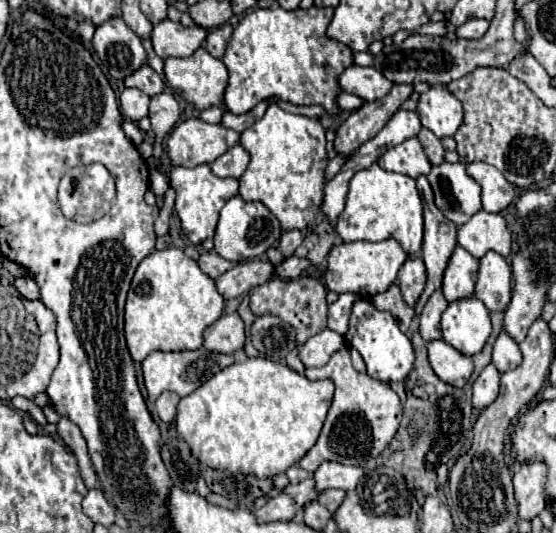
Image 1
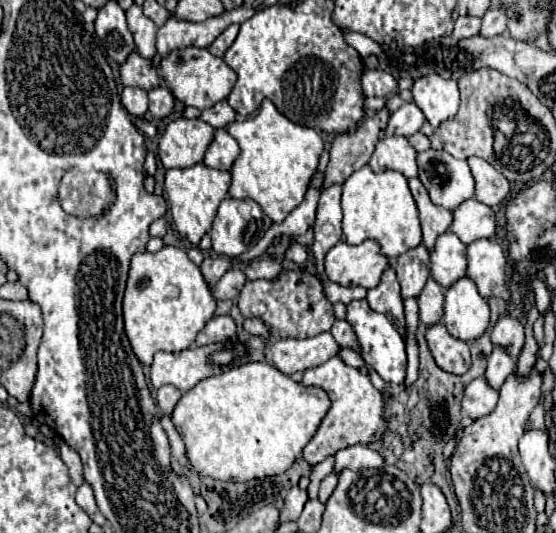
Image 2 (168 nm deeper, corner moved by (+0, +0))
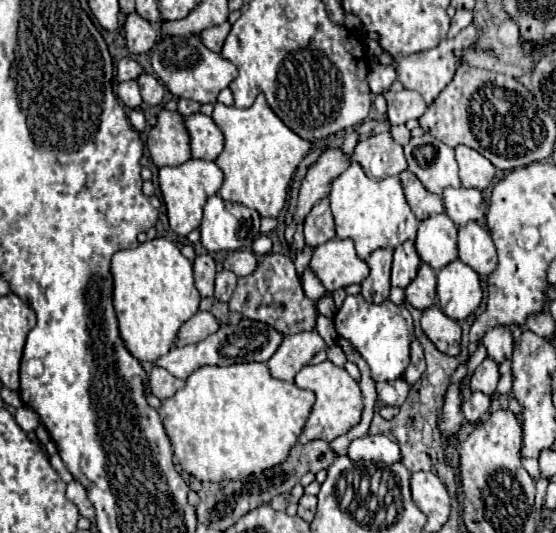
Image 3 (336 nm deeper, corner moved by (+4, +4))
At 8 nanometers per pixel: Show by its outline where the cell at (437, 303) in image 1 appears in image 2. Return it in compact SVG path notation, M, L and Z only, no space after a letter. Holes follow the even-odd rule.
M432 278L426 282L422 294L418 296L418 306L420 306L420 322L426 326L434 326L442 322L442 304L444 304L444 292L442 286L436 284Z

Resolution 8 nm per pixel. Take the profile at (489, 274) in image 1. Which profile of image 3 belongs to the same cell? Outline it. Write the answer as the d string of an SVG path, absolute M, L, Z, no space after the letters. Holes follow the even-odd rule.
M468 222L458 228L458 258L472 266L482 278L494 272L498 264L496 248L488 230L478 222Z

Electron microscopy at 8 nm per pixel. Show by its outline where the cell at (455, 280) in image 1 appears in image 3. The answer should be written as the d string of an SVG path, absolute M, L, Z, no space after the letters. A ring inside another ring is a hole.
M444 212L424 218L418 226L418 236L414 240L420 258L434 270L440 270L452 260L456 260L456 232L456 224Z

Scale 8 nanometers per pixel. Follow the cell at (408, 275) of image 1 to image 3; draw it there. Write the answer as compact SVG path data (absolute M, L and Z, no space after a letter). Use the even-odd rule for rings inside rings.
M406 240L404 244L400 244L400 246L394 250L392 286L406 288L406 286L412 282L412 278L416 276L420 262L422 262L422 260L420 260L420 256L418 256L412 240Z

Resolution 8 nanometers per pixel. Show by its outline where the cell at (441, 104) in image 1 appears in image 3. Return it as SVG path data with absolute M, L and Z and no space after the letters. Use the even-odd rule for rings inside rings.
M470 24L458 36L454 36L452 40L442 40L434 50L416 52L416 54L410 54L410 56L400 58L398 64L396 64L398 80L402 82L404 88L420 92L426 104L432 104L436 100L436 96L446 88L446 84L454 78L454 72L458 68L458 56L454 56L454 50L462 50L462 48L470 46L476 40L476 36L478 36L478 30Z

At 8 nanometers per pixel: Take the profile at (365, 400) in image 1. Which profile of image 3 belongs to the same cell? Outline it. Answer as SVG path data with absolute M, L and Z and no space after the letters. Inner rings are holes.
M330 360L322 362L322 364L310 364L304 366L296 378L294 378L298 388L306 388L312 390L316 394L316 402L312 406L312 412L306 420L306 426L300 434L300 442L312 442L316 438L328 440L332 442L334 438L346 434L346 430L350 430L354 424L360 422L360 414L362 414L362 394L358 388L358 382L354 378L348 376L348 372L344 368L334 366Z

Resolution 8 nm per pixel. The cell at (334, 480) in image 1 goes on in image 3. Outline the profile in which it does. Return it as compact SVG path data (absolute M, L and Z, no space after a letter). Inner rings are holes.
M366 434L362 438L356 438L348 448L350 460L370 460L370 462L384 462L394 464L400 462L400 448L394 440L390 440L384 434Z

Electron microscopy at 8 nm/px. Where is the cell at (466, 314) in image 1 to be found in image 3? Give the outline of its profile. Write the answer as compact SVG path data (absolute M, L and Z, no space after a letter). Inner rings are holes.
M452 260L436 276L436 296L440 310L452 320L464 320L482 302L478 274L462 260Z

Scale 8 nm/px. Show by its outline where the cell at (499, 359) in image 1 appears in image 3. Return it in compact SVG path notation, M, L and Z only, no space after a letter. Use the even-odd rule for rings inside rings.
M486 358L472 374L470 378L470 390L472 392L484 392L484 394L494 394L496 384L500 380L500 372L498 372L498 364L494 364L490 358Z

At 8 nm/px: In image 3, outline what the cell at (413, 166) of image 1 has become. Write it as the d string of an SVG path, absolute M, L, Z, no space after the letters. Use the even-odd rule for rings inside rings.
M390 132L360 138L352 152L352 160L364 168L366 176L376 180L398 176L402 170L406 170L402 146L392 140Z

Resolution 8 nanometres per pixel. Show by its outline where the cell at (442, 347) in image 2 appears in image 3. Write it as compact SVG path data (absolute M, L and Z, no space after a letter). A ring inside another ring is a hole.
M430 306L422 312L422 330L426 332L426 336L436 344L436 348L444 354L450 356L458 356L460 354L460 338L462 338L462 330L460 324L448 316L444 316L444 312L440 312L438 306Z

